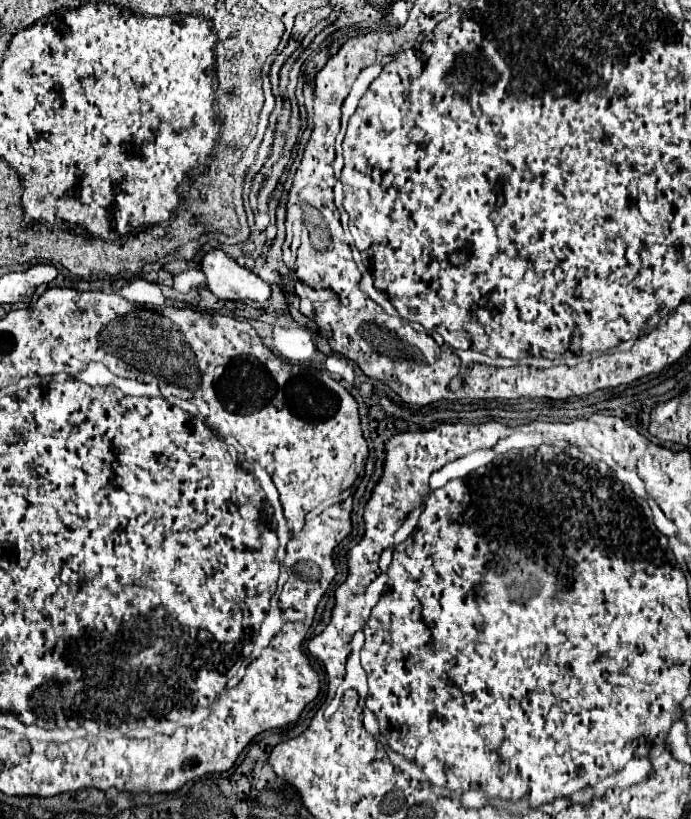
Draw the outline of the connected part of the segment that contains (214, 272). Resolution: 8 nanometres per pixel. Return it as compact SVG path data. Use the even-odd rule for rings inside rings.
M211 249L203 255L201 271L205 273L207 289L219 299L267 301L271 295L269 283L253 271L241 267L221 249Z

